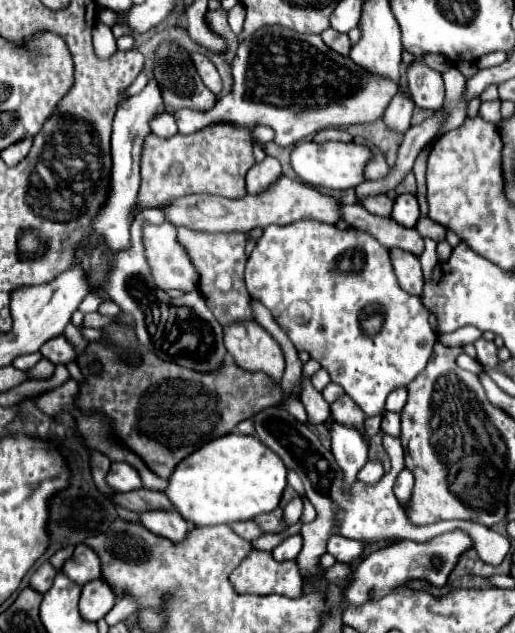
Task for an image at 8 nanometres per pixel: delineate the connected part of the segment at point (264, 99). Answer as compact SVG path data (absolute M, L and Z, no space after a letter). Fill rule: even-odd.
M265 26L257 30L253 38L241 42L231 62L231 72L235 78L233 92L221 98L211 110L195 112L181 108L173 112L179 132L191 134L225 118L247 128L271 126L277 132L275 143L293 146L311 132L319 132L323 128L345 128L379 120L399 90L399 84L391 78L373 74L367 68L361 70L361 66L351 58L327 48L321 36L297 34L283 26ZM283 106L291 108L285 110Z

